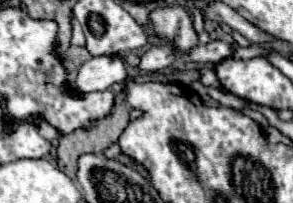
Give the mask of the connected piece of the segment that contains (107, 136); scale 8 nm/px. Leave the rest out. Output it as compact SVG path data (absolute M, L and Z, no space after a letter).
M116 94L114 108L108 116L98 118L92 122L90 128L76 128L70 134L58 138L58 168L74 178L78 154L86 152L104 152L110 144L116 142L116 128L118 136L128 126L130 110L126 104L124 94Z

